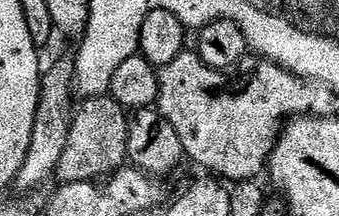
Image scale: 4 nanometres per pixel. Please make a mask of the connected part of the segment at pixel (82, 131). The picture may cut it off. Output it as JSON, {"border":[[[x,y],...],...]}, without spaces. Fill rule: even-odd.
{"border":[[[112,96],[90,98],[71,124],[71,138],[60,161],[57,178],[60,183],[95,182],[106,179],[116,170],[124,169],[129,155],[129,136],[131,122],[128,111]],[[128,117],[128,118],[127,118]],[[124,161],[124,162],[123,162]]]}

